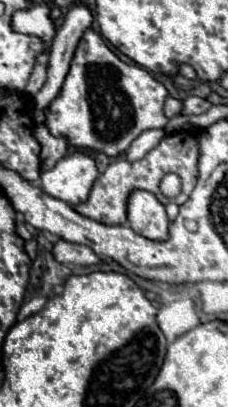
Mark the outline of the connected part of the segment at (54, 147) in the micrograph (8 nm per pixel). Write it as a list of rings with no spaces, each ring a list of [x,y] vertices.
[[[37,124],[33,128],[33,136],[35,140],[41,144],[41,152],[39,152],[39,160],[41,160],[41,172],[53,168],[69,150],[67,140],[65,138],[53,138],[47,130],[45,124]]]

